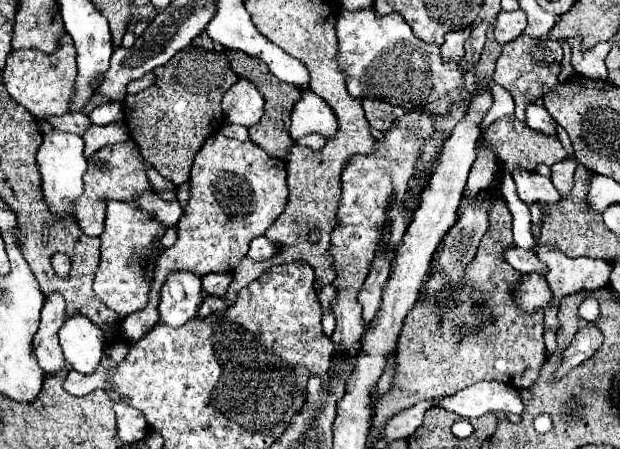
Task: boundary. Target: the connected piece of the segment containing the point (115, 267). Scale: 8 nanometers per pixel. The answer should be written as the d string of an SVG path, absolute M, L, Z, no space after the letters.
M108 202L106 228L100 234L100 264L94 278L94 292L112 312L120 314L122 320L128 314L140 312L148 304L148 294L152 288L152 270L156 268L156 256L164 252L164 246L160 244L162 236L164 230L160 230L160 222L156 222L156 218L152 218L150 214L144 214L144 210L136 210L136 206L126 202Z

